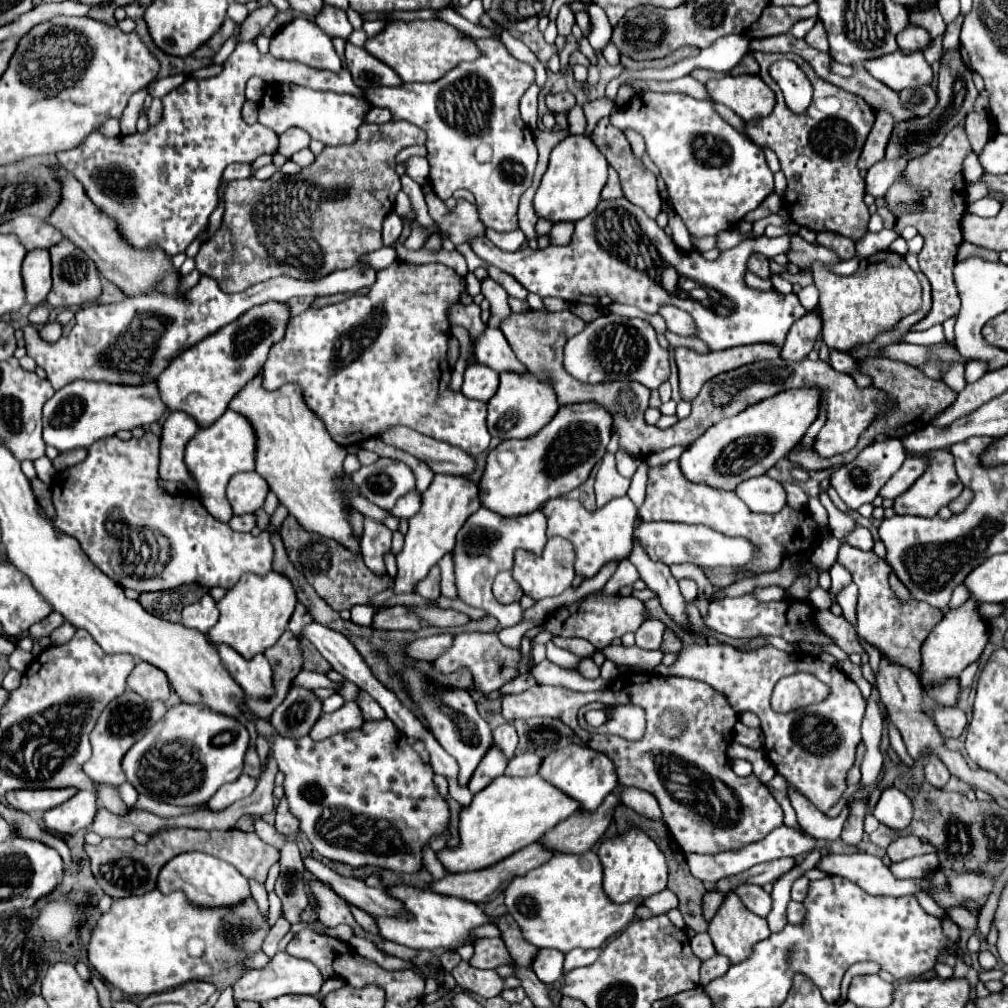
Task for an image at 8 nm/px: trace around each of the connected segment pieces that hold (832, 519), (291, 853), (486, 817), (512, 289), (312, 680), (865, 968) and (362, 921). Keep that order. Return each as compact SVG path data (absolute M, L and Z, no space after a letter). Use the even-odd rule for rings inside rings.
M821 491L819 493L819 499L827 510L832 535L835 536L841 544L846 543L845 539L855 528L857 524L856 521L847 516L845 513L839 511L834 506L827 493Z
M287 841L279 853L281 853L281 859L279 859L281 871L279 871L279 879L277 879L273 891L277 893L277 897L283 903L285 919L289 923L299 923L299 913L309 903L307 885L303 881L303 877L305 877L303 859L293 841Z
M501 775L491 785L487 785L483 791L479 791L473 797L473 803L467 809L461 811L461 819L459 819L461 845L455 847L455 849L445 847L437 857L447 867L449 873L485 869L485 867L495 865L501 859L513 855L515 851L527 847L529 843L539 841L549 829L553 829L559 821L563 821L569 815L573 815L577 809L579 809L579 801L575 801L569 795L563 795L563 791L551 787L551 783L547 783L541 775L531 775L531 777L507 777L507 775Z
M487 267L487 271L489 271L489 277L491 279L495 279L509 295L513 295L513 297L519 297L519 299L527 299L527 289L515 279L515 277L511 277L511 275L507 275L505 271L499 271L497 267Z
M299 673L297 679L293 681L293 685L301 685L301 687L309 687L309 689L317 689L317 687L331 687L331 689L337 689L339 683L333 683L327 679L327 675L321 675L321 673Z
M872 961L859 962L849 967L841 982L841 997L847 999L848 989L854 976L877 974L879 971L879 965Z
M349 905L349 909L351 909L351 913L353 913L355 921L357 921L357 923L359 923L365 931L369 929L371 933L373 933L373 931L375 931L375 933L379 933L379 931L377 931L377 927L375 927L375 921L373 921L373 917L371 917L371 915L363 913L363 911L361 911L359 907L355 907L355 905Z

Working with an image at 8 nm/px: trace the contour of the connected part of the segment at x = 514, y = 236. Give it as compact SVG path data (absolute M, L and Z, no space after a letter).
M487 229L485 237L489 237L497 247L521 247L525 241L525 235L521 229L517 229L513 233L497 233L497 231Z

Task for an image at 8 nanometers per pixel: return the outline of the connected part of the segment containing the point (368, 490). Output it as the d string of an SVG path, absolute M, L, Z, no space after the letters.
M379 459L379 463L361 467L351 473L351 481L367 501L387 511L393 509L399 497L415 489L413 471L405 463L393 459Z

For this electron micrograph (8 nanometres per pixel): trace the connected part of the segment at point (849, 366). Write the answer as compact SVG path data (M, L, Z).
M829 351L829 353L831 353L831 365L833 365L833 369L837 369L841 373L847 373L847 371L855 369L855 361L847 353L833 353L833 351Z

